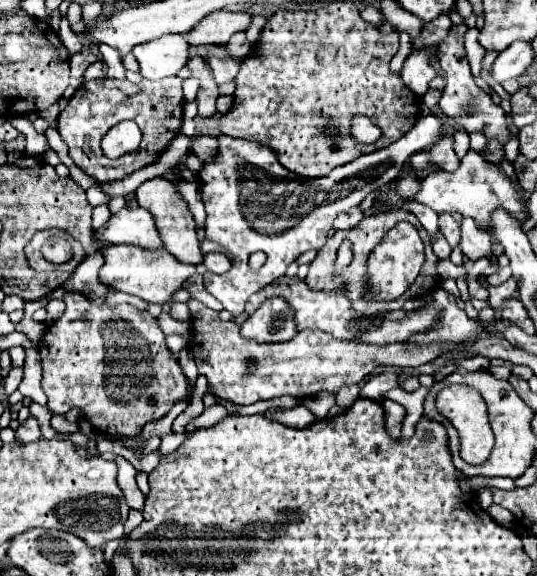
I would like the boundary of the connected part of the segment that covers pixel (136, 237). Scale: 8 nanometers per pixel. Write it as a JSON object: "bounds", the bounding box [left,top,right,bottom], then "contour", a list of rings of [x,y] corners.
{"bounds":[94,209,162,249],"contour":[[[120,209],[118,213],[114,213],[108,223],[94,233],[94,241],[96,247],[104,247],[104,245],[118,245],[118,243],[130,243],[130,245],[138,245],[142,249],[162,249],[162,239],[160,233],[156,229],[156,221],[154,215],[144,209]]]}

